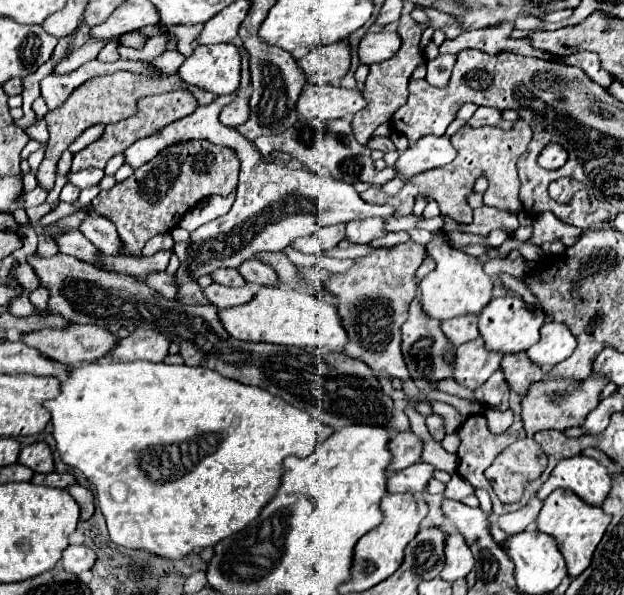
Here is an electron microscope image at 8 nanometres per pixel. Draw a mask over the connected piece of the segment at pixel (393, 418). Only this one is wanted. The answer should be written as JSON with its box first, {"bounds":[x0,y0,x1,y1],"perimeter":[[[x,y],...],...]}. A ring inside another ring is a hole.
{"bounds":[27,254,409,432],"perimeter":[[[33,254],[27,258],[27,262],[33,266],[37,276],[41,278],[41,284],[49,288],[49,310],[75,322],[75,324],[95,324],[95,326],[111,326],[119,324],[125,328],[151,328],[165,334],[169,340],[179,342],[181,356],[187,366],[201,366],[215,370],[223,374],[225,378],[231,378],[241,384],[251,384],[259,388],[267,388],[273,396],[283,398],[285,402],[309,412],[319,424],[331,426],[335,430],[351,424],[369,424],[369,426],[387,426],[389,432],[401,432],[409,430],[409,418],[405,416],[403,408],[381,390],[379,374],[373,372],[365,362],[353,360],[345,356],[343,352],[329,350],[329,348],[295,348],[295,346],[275,346],[275,344],[251,344],[231,338],[225,328],[221,326],[217,318],[217,308],[213,304],[201,306],[201,304],[181,304],[163,298],[157,290],[149,288],[145,280],[141,278],[129,278],[119,274],[107,274],[97,270],[95,266],[81,262],[67,254],[55,254],[51,258],[41,258],[39,254]]]}

